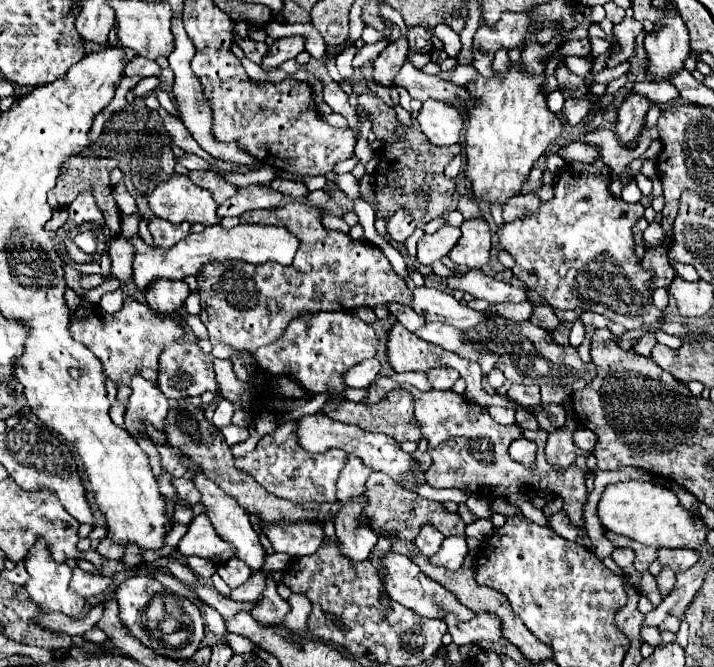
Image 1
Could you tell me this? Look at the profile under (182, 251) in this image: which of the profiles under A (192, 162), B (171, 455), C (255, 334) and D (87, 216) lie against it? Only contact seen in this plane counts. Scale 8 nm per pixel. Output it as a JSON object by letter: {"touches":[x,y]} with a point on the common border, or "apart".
{"A":"apart","B":"apart","C":{"touches":[287,231]},"D":"apart"}

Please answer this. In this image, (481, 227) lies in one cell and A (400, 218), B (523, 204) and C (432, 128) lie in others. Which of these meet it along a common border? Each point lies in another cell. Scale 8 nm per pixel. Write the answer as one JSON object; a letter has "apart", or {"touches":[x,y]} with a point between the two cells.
{"A":"apart","B":"apart","C":"apart"}

